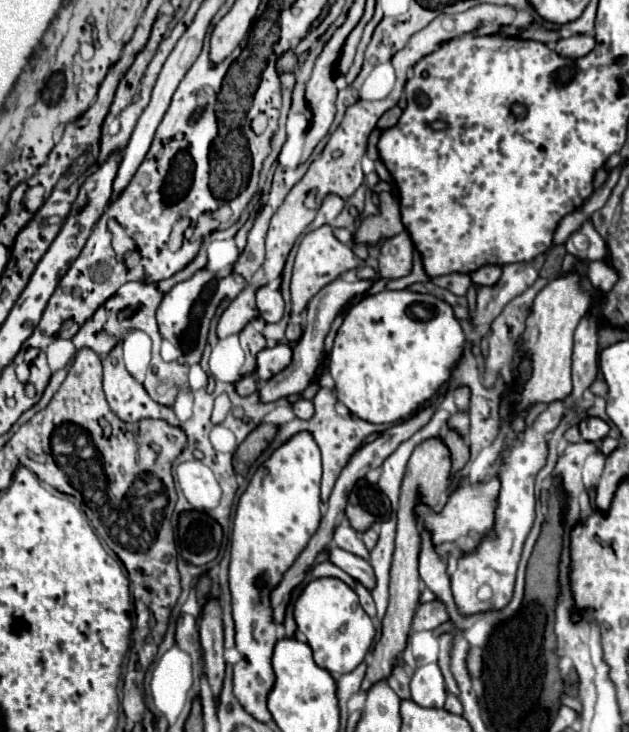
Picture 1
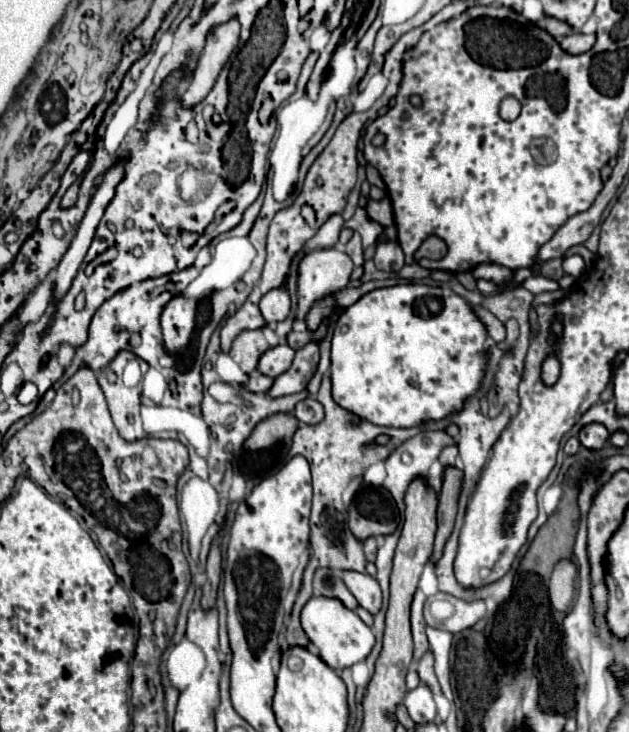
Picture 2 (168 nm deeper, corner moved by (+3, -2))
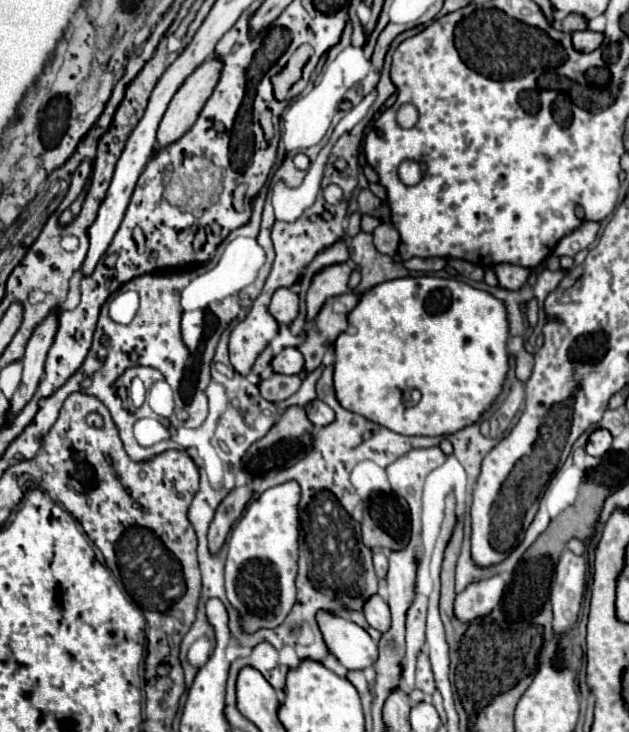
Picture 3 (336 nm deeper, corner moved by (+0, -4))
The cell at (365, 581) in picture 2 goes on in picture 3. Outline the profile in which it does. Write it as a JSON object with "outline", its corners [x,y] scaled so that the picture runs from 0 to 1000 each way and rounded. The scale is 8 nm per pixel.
{"outline":[[[601,811],[579,825],[579,842],[582,842],[582,850],[601,863],[614,863],[620,858],[620,833]]]}

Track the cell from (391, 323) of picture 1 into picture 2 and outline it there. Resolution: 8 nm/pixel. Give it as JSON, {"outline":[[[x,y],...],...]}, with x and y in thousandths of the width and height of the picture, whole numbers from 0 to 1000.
{"outline":[[[647,388],[647,391],[622,391],[622,393],[603,393],[593,396],[580,404],[574,404],[561,418],[555,418],[542,434],[536,437],[533,448],[529,448],[529,462],[526,462],[526,522],[529,522],[529,546],[568,566],[571,571],[580,571],[599,582],[628,582],[628,585],[650,585],[650,582],[663,582],[669,577],[679,574],[698,574],[714,568],[717,563],[723,563],[723,557],[733,557],[739,544],[752,541],[762,533],[765,516],[768,516],[768,500],[774,492],[774,478],[768,475],[771,467],[771,448],[768,443],[758,437],[758,432],[746,423],[742,413],[733,404],[711,404],[698,391],[676,391],[676,388]]]}

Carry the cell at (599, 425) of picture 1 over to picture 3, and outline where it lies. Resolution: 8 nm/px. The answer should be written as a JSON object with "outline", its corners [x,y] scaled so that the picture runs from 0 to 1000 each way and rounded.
{"outline":[[[944,587],[935,598],[935,607],[932,607],[932,617],[938,623],[960,623],[967,615],[970,615],[970,607],[973,607],[973,596],[967,587]]]}

